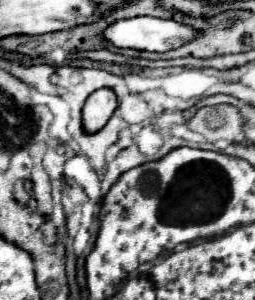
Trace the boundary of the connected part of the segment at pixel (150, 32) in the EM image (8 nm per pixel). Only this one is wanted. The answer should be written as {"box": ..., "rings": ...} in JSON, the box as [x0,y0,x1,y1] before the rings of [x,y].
{"box":[104,16,196,52],"rings":[[[138,16],[138,18],[118,20],[110,24],[104,30],[104,38],[118,48],[168,52],[194,40],[196,30],[192,26],[174,20]]]}

